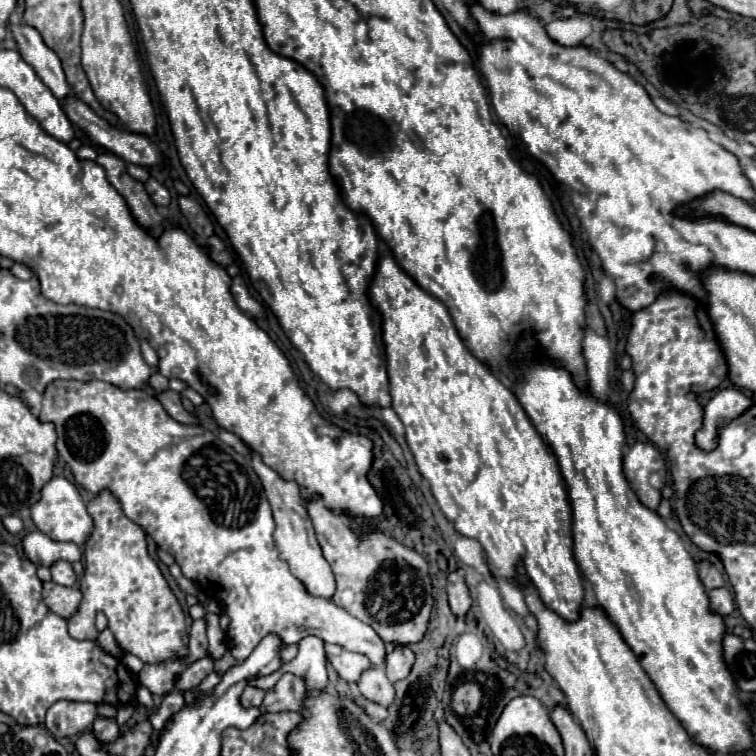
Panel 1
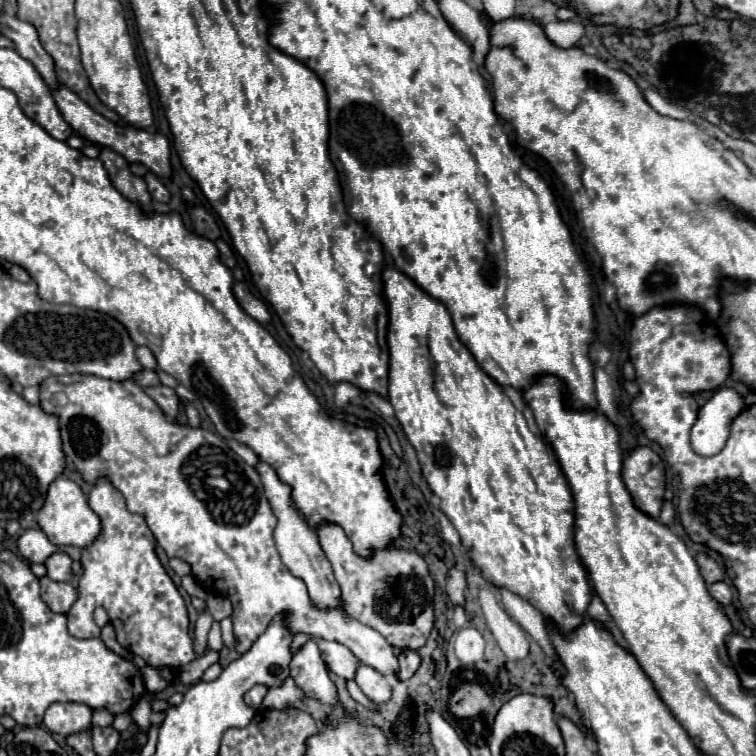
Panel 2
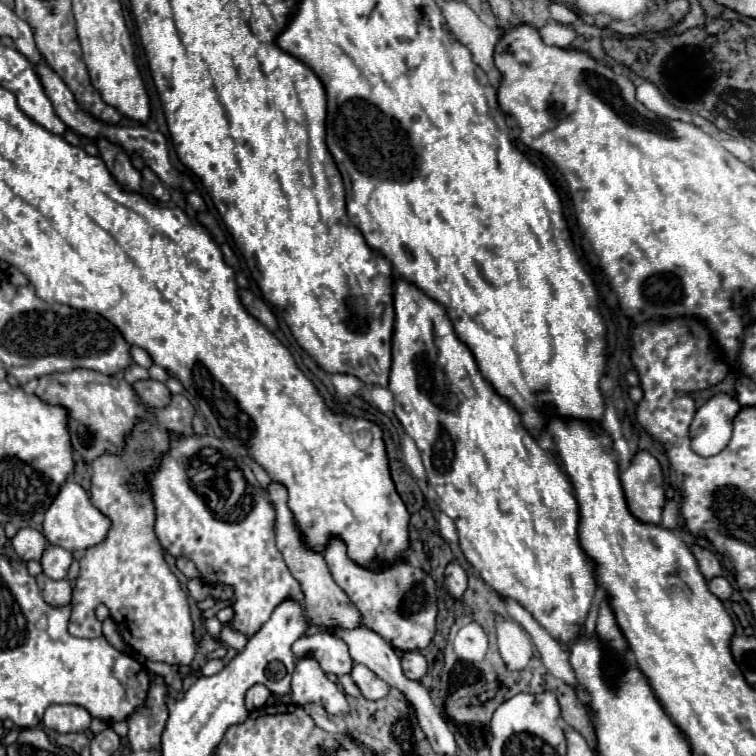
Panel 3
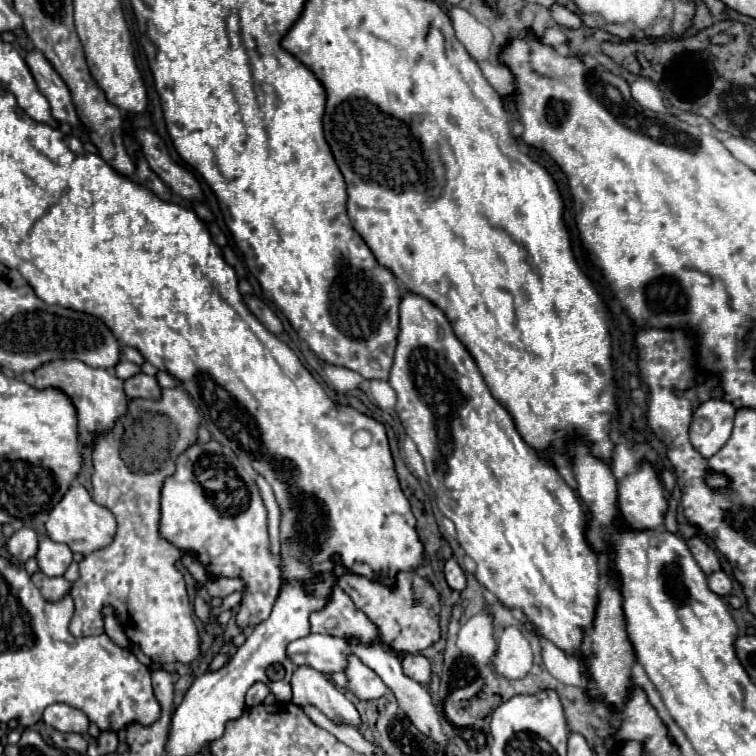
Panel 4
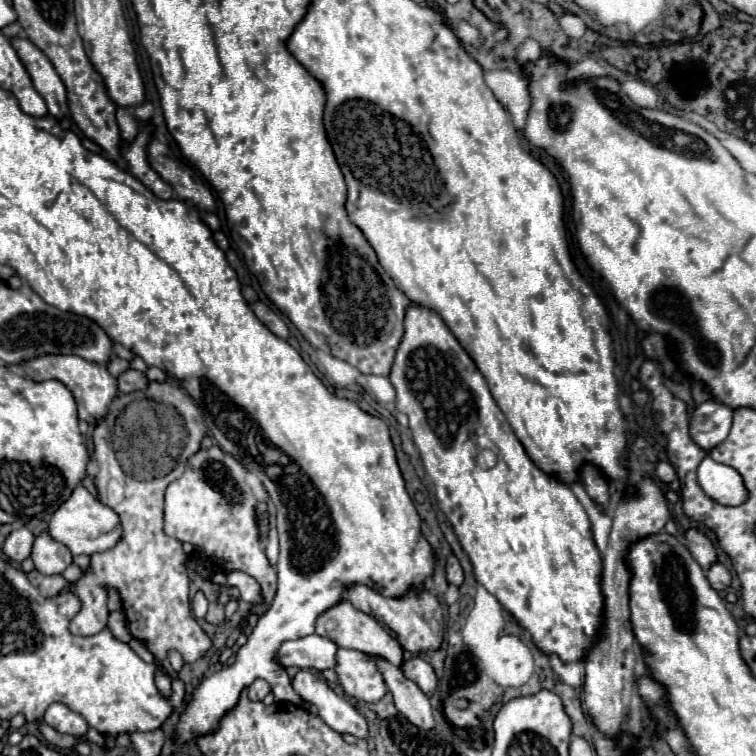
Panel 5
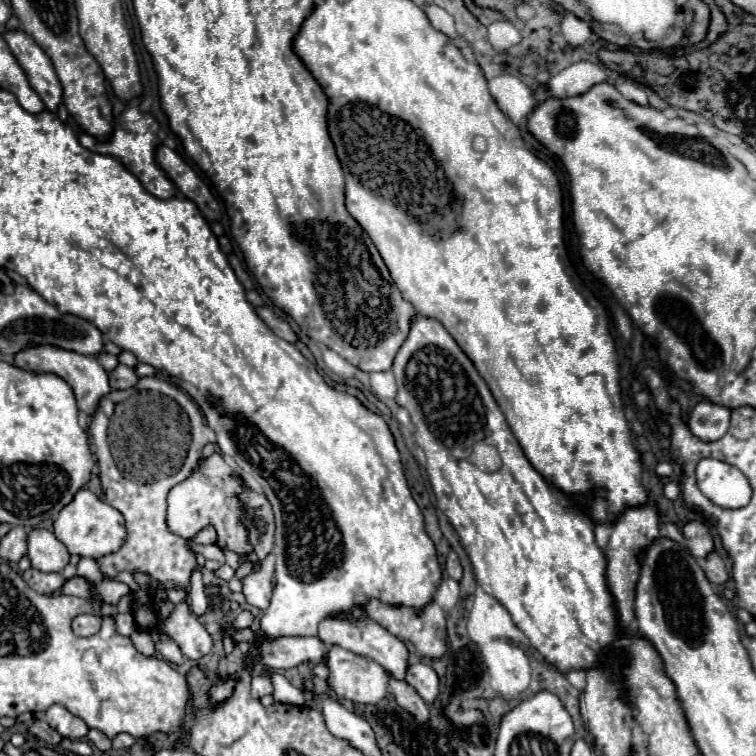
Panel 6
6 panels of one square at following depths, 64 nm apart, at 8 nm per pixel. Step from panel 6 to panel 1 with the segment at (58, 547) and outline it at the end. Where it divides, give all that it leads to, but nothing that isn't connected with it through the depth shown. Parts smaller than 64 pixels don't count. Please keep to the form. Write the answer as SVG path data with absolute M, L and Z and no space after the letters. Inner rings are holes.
M64 560L56 562L50 568L50 572L52 572L52 580L56 584L62 584L62 586L74 586L76 580L78 580L76 574L74 574L74 570L72 570L72 564L70 562L64 562Z

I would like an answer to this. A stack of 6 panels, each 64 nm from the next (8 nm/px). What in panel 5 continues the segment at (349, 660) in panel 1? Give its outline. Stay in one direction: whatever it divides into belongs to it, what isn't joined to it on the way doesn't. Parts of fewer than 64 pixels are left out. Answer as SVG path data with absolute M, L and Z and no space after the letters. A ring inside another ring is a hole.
M310 634L298 640L288 640L280 646L280 664L296 668L316 668L324 672L336 666L338 644L330 638Z

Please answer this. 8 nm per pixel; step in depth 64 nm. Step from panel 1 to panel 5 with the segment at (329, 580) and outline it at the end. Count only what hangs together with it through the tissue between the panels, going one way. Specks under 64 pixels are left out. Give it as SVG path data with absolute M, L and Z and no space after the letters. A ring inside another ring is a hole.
M340 600L336 606L328 608L324 614L318 616L316 620L316 634L320 636L328 636L330 640L336 640L336 644L340 644L342 648L352 648L364 654L378 654L384 656L386 660L390 660L392 664L400 666L402 658L404 658L404 650L400 648L400 644L368 614L356 610L350 600Z

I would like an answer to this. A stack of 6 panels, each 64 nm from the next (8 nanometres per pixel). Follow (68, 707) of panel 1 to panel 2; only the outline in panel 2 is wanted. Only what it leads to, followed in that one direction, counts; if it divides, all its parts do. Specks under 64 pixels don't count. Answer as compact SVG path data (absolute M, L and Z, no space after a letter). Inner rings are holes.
M56 702L46 710L44 726L50 732L70 736L92 726L92 708L86 704L70 704L70 702Z

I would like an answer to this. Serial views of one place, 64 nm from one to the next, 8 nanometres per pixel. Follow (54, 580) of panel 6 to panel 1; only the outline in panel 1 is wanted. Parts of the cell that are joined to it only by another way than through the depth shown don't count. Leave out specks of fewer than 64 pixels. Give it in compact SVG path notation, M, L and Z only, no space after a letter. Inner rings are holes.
M52 582L52 584L46 584L44 602L48 604L48 608L52 608L52 612L56 612L58 616L70 620L76 614L76 610L80 608L82 592L76 586L64 588L64 586Z

